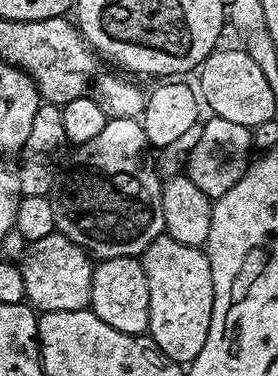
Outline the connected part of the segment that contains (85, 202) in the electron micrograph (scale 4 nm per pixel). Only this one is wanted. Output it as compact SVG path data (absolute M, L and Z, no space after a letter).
M110 118L103 132L95 140L87 140L76 147L67 173L63 178L65 191L59 198L59 230L75 244L79 244L90 255L103 258L131 258L144 254L145 249L162 237L165 228L163 216L163 174L158 159L149 145L145 129L135 118Z

